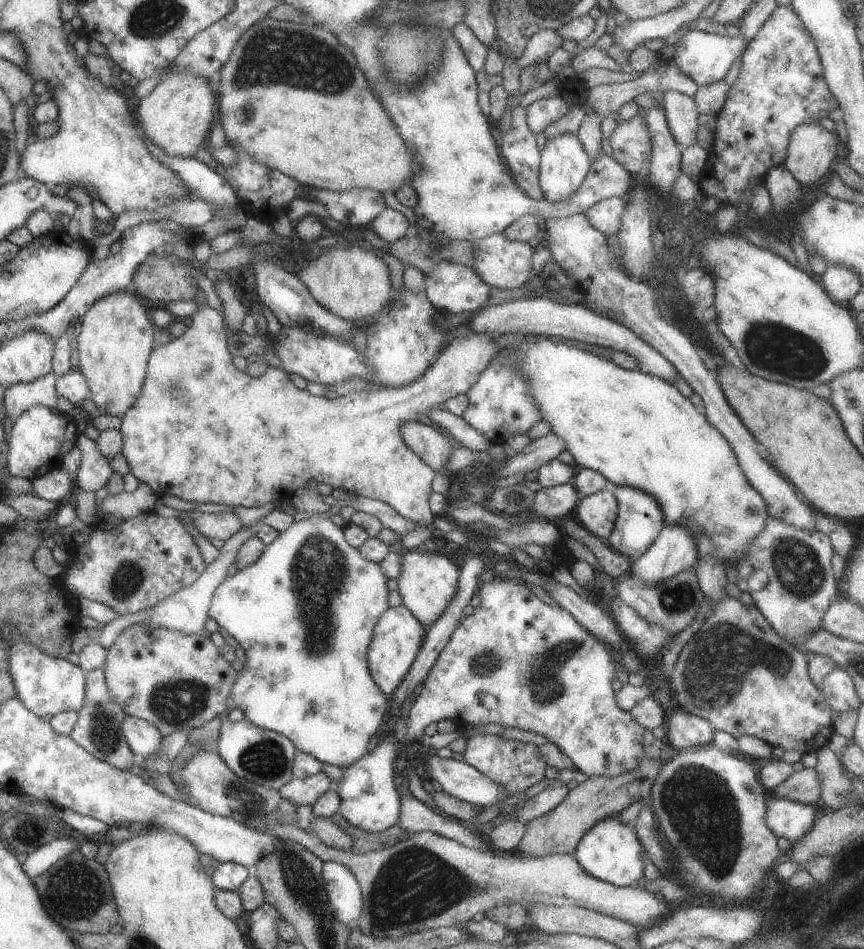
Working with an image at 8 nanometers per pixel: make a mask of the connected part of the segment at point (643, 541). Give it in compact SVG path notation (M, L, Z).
M607 484L617 501L617 514L611 534L605 539L613 551L628 557L630 561L638 559L647 547L655 540L663 528L664 520L657 501L641 489Z

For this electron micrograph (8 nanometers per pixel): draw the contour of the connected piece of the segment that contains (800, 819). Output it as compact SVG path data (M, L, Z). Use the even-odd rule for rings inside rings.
M771 796L765 801L764 821L767 828L776 836L790 843L797 842L807 833L815 820L811 805Z

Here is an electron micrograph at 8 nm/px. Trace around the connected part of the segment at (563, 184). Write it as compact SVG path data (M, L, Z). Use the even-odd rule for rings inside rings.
M573 133L547 138L545 145L540 150L538 162L538 185L542 192L542 198L547 202L562 201L569 198L585 178L590 162L582 144Z

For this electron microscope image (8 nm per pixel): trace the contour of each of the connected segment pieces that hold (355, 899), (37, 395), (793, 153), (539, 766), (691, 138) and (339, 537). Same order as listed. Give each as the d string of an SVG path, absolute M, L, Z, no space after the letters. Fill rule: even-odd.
M327 860L320 866L320 877L330 911L340 923L349 926L351 932L360 919L362 911L362 896L355 875L342 863Z
M49 372L41 378L26 383L15 383L5 387L3 402L6 418L13 422L33 405L55 407L58 396L54 389L56 376Z
M819 124L797 125L790 134L783 166L802 186L820 186L837 159L836 138Z
M473 732L467 736L467 742L461 754L462 760L489 780L500 784L507 796L512 796L516 792L524 792L544 777L546 764L541 760L537 746L531 743L503 740L499 735Z
M674 90L662 92L662 111L674 141L680 150L696 142L698 112L695 100Z
M311 516L303 520L293 521L285 530L264 545L261 556L251 565L237 569L232 576L226 576L221 584L213 591L208 617L212 618L223 634L229 634L239 646L242 658L241 670L236 672L235 680L227 695L226 708L228 711L238 708L243 712L244 719L256 727L276 732L293 743L296 751L308 754L323 764L334 764L341 769L353 764L367 753L367 744L373 734L379 733L388 715L389 698L385 696L369 676L366 663L366 652L372 637L372 630L378 616L387 606L387 577L381 572L376 562L365 560L357 549L347 544L343 539L342 528L337 527L331 519Z

